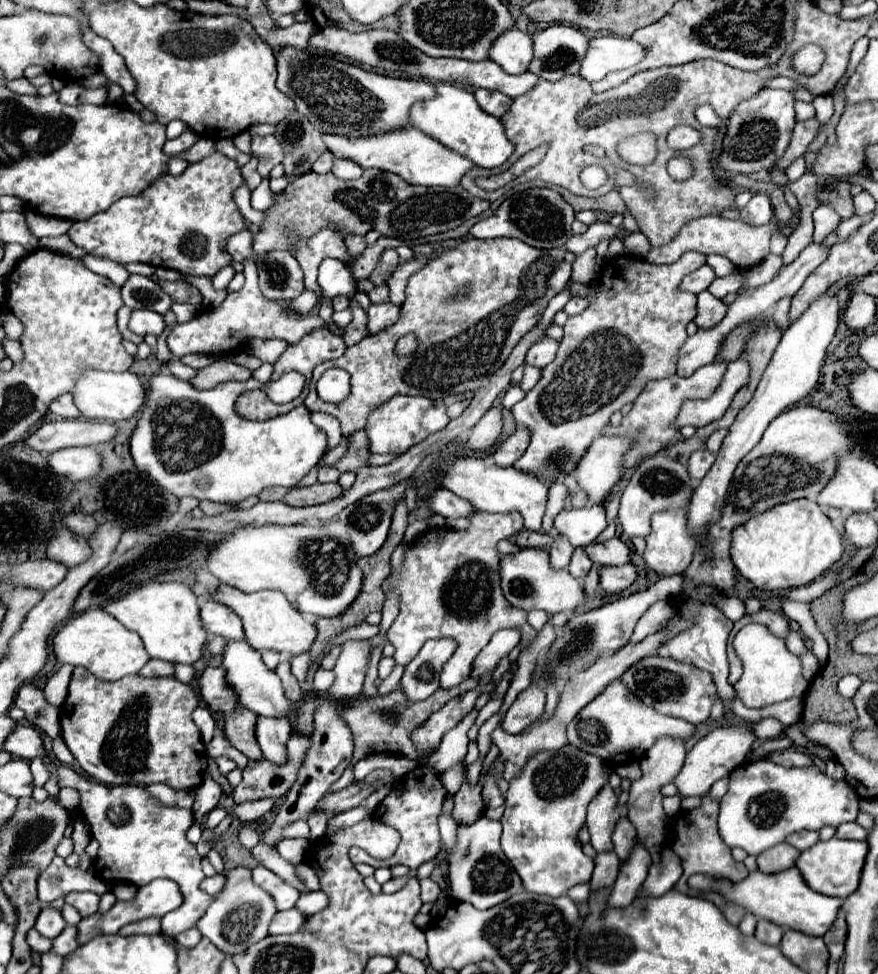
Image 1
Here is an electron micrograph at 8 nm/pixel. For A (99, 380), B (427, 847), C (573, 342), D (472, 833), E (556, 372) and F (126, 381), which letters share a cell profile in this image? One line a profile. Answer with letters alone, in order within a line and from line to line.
A F
B
C E
D

